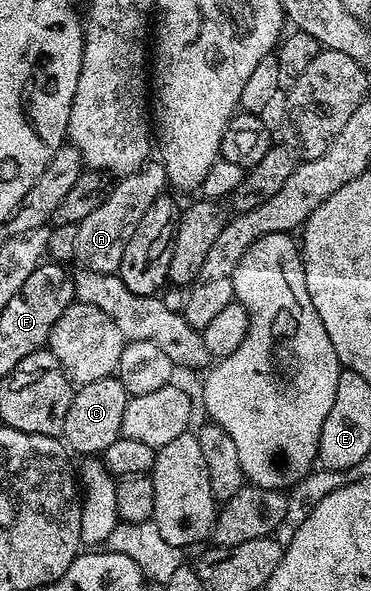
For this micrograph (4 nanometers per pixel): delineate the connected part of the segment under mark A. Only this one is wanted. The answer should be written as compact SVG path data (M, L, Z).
M148 162L136 172L118 177L114 183L104 195L101 206L97 206L89 218L77 224L75 260L91 272L118 273L121 254L125 254L125 242L129 242L133 230L137 230L137 222L141 222L145 210L149 210L149 206L153 206L155 199L164 195L168 187L167 171L163 169L162 163Z

